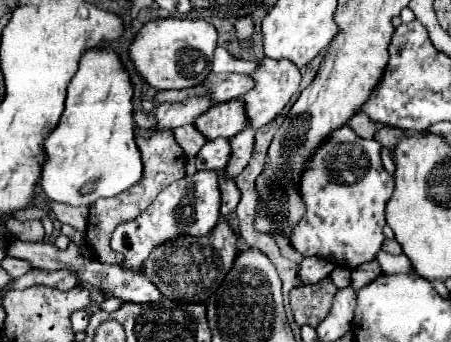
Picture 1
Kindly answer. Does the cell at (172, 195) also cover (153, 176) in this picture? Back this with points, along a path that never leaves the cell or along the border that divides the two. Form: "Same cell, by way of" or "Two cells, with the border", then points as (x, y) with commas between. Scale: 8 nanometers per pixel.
Two cells, with the border (111, 247), (110, 241), (113, 232), (119, 224), (135, 220), (167, 186), (184, 178), (186, 175)

